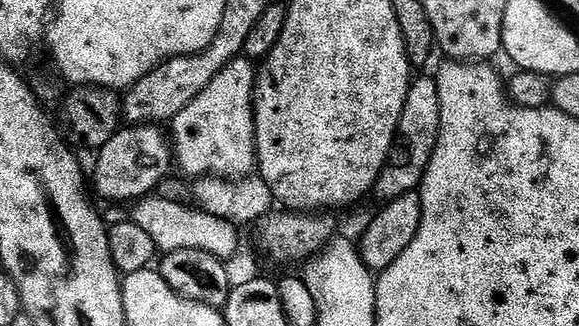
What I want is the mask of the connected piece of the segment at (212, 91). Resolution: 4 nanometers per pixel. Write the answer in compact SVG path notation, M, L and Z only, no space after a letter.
M245 56L234 58L227 64L222 71L204 88L204 92L200 92L200 96L196 96L196 100L192 100L192 104L188 104L178 115L172 119L172 127L174 126L174 138L172 134L172 154L176 159L176 166L183 170L186 174L191 174L191 179L197 180L203 176L221 177L226 180L240 180L249 178L255 173L258 165L258 149L256 148L256 132L254 131L254 85L258 79L256 66L251 59Z

